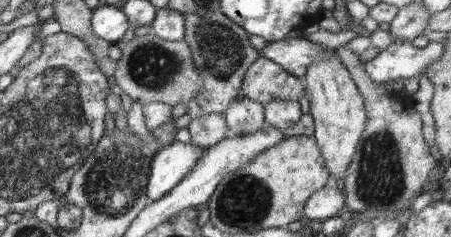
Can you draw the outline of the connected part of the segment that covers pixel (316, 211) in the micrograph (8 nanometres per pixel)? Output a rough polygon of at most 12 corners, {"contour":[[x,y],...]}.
{"contour":[[335,185],[313,193],[303,214],[326,220],[346,210],[345,194]]}

